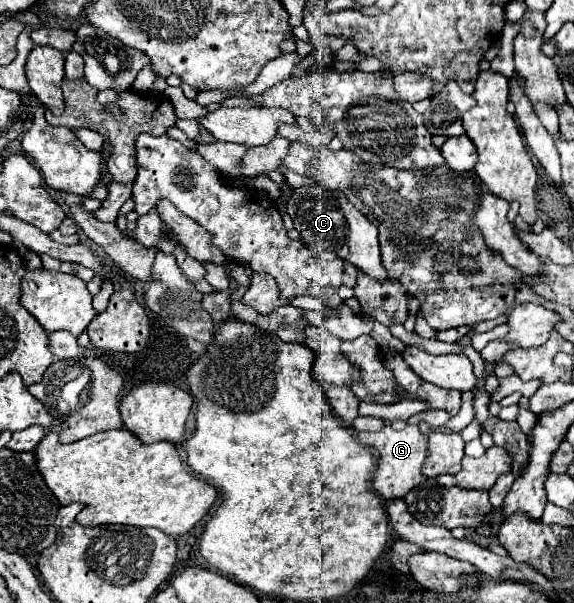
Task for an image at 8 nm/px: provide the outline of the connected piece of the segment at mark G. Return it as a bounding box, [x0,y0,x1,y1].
[359,424,427,500]

